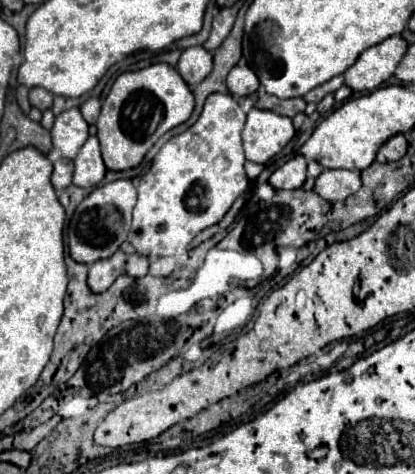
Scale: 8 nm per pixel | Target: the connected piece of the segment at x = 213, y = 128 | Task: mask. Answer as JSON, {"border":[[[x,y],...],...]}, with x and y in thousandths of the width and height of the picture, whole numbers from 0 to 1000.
{"border":[[[520,196],[496,209],[492,234],[477,247],[477,255],[453,268],[443,281],[419,285],[410,297],[395,302],[386,314],[376,340],[337,373],[333,386],[333,428],[323,437],[323,462],[318,462],[318,483],[308,496],[308,508],[328,521],[337,538],[434,538],[448,530],[458,508],[482,492],[487,483],[525,470],[559,428],[598,399],[602,378],[588,365],[588,319],[583,319],[583,293],[578,281],[593,259],[593,238],[573,222],[573,213],[554,196]]]}

